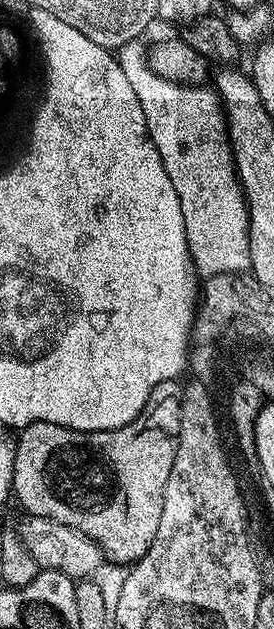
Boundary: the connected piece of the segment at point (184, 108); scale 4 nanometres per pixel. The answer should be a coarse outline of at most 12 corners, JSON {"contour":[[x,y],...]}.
{"contour":[[118,48],[200,276],[251,266],[218,94]]}

